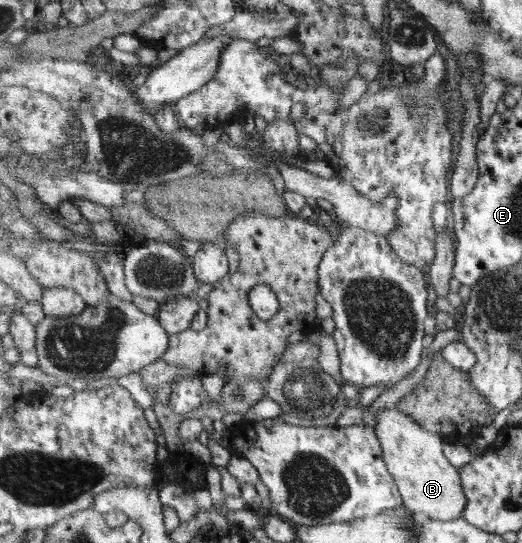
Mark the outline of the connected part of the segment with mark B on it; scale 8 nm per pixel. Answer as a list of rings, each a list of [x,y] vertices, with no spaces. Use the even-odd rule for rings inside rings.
[[[397,406],[392,409],[383,409],[376,416],[376,420],[375,432],[379,435],[383,447],[383,458],[403,495],[403,505],[413,513],[419,513],[434,520],[452,521],[462,517],[467,506],[467,495],[459,468],[454,467],[442,451],[443,439],[436,432],[422,427],[411,415],[401,412]]]

